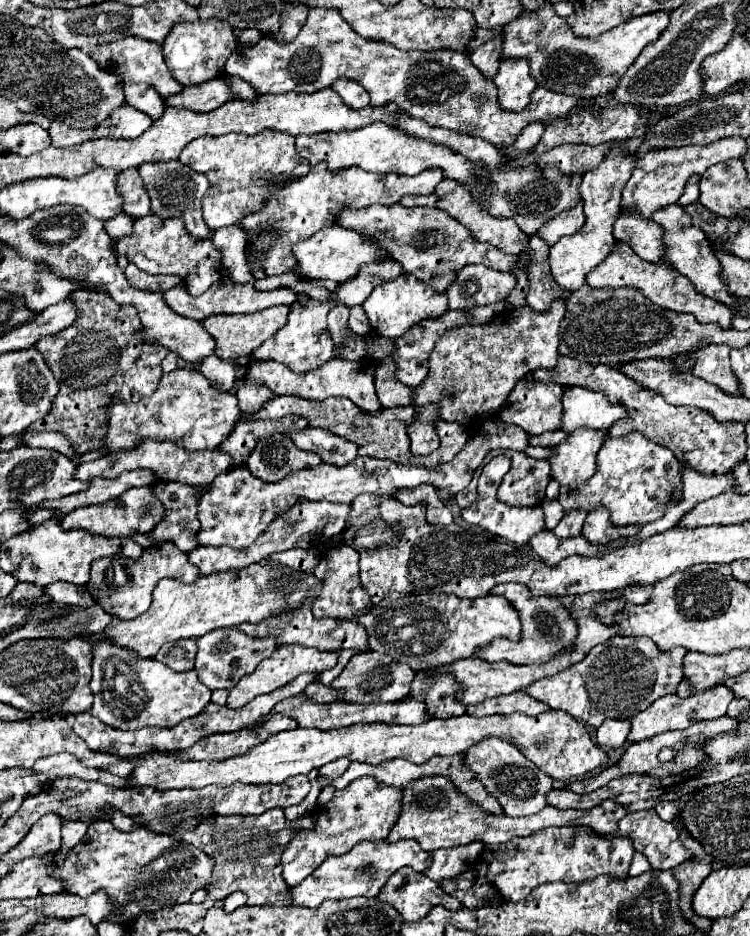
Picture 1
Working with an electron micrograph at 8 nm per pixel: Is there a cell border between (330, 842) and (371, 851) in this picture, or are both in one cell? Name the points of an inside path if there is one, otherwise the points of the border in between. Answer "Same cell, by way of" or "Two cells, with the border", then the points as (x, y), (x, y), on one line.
Two cells, with the border (290, 887), (300, 884), (328, 857), (346, 854), (349, 850), (353, 849), (355, 844), (362, 841), (384, 840)

